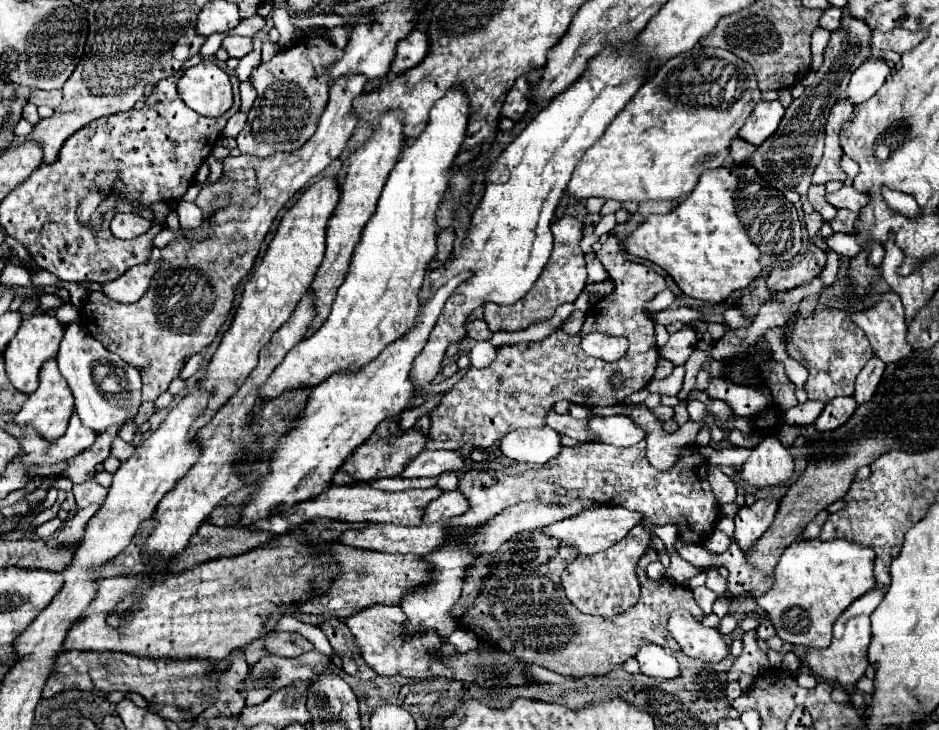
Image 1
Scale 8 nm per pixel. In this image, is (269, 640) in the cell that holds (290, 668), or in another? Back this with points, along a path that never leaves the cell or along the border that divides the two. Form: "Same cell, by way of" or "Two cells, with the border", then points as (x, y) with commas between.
Two cells, with the border (267, 654), (277, 655), (280, 657), (294, 658), (300, 657), (300, 655), (303, 655), (308, 651), (315, 650)

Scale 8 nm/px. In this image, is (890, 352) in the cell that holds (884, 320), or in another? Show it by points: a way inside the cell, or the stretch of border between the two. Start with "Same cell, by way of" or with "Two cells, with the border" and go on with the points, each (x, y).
Same cell, by way of (881, 338)

